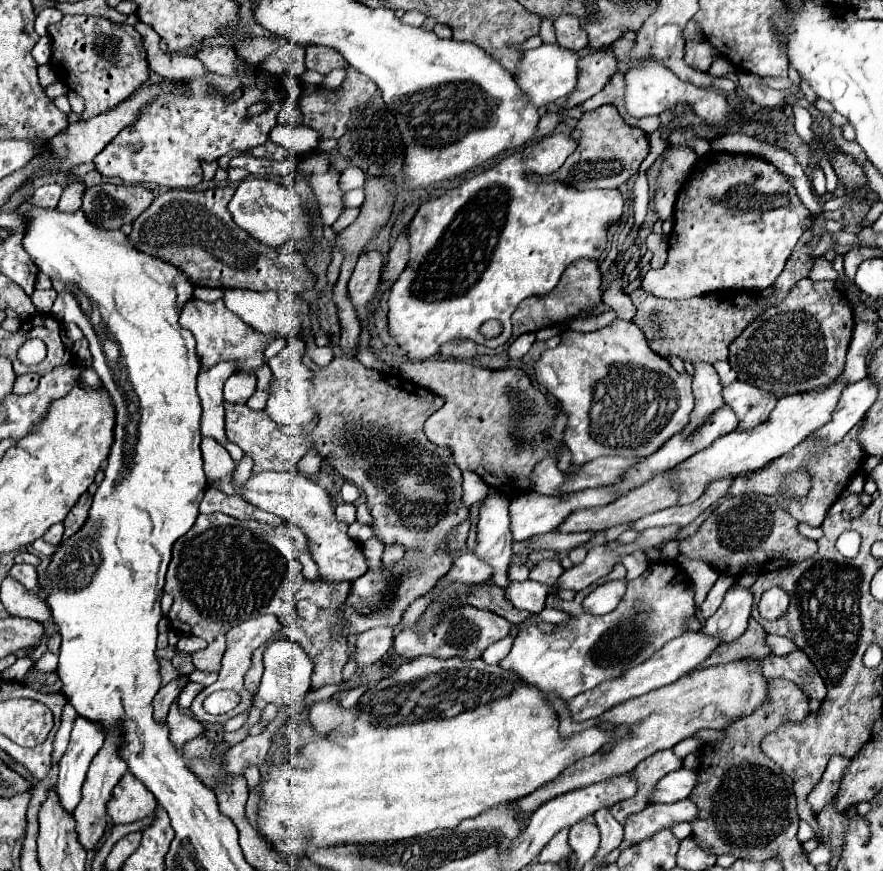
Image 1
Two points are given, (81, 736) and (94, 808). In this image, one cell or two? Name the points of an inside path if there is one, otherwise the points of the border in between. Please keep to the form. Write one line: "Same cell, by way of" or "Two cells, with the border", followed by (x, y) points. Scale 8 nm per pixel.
Two cells, with the border (73, 815), (75, 808), (77, 808), (82, 798), (82, 787), (85, 783), (89, 766), (97, 752), (103, 747), (105, 738), (108, 735)

